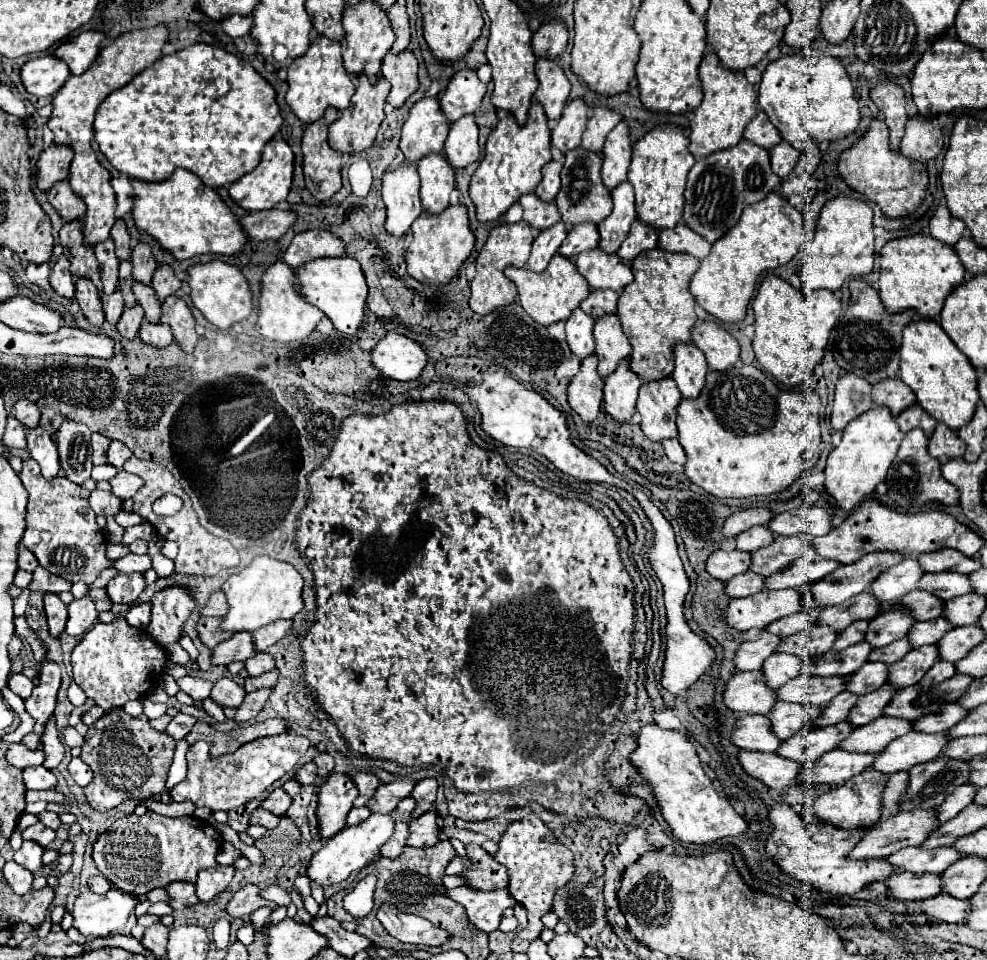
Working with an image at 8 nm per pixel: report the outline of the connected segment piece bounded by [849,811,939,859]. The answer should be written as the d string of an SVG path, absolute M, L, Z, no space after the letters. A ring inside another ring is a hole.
M905 811L883 815L875 827L863 833L859 843L849 853L849 859L875 859L903 847L917 847L925 841L925 835L929 835L933 827L939 827L933 811Z

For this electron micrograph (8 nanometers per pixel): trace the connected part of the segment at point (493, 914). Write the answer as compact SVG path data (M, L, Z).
M457 887L457 889L443 889L441 893L453 901L459 901L467 909L469 923L477 931L483 931L487 935L497 931L503 911L517 905L517 901L509 895L507 889L475 891L467 887Z

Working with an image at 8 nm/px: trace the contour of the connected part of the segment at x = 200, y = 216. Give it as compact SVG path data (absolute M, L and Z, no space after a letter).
M177 169L169 179L149 183L141 179L129 179L133 185L133 209L131 217L141 233L159 241L163 251L169 251L177 261L193 259L203 253L233 255L247 243L245 231L237 227L237 217L221 201L221 197L201 183L201 179L185 169Z

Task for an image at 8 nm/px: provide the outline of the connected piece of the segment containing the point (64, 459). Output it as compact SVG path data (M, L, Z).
M63 423L57 433L61 471L67 479L83 485L91 477L91 431L83 423Z

